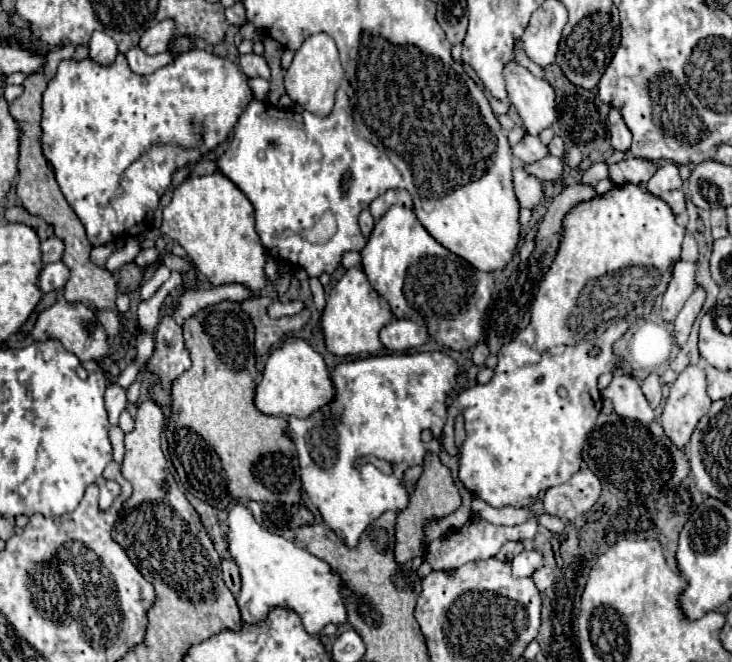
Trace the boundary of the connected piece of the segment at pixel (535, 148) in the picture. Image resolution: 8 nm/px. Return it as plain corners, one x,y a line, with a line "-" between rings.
524,135
514,147
512,147
512,153
516,159
524,161
524,163
532,163
532,161
538,161
542,157
548,155
548,149
546,145
540,143
540,139
536,135

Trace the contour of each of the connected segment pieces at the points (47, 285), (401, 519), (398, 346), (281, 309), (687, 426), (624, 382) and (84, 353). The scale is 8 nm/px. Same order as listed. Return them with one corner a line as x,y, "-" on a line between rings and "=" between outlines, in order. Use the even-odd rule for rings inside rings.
56,261
56,263
48,263
42,267
40,275
38,275
38,287
42,293
50,293
50,291
56,291
56,289
62,289
66,279
68,279
68,269
62,261
=
428,453
424,457
424,471
420,475
420,479
416,481
416,487
410,495
410,501
408,501
408,507
404,511
398,513
398,519
396,519
396,545
394,545
394,557
398,563
406,563
410,561
412,557
416,555
424,555
426,547
422,543
422,523
426,519
438,519
438,517
444,517
452,511
456,511
460,507
460,493
458,493
458,487
452,479
452,473
450,469
440,461
438,455
434,453
=
392,319
386,327
382,327
380,331
380,341
386,349
390,351
408,351
408,349
416,349
422,347
428,339
428,331
426,327
408,321
408,319
=
272,301
272,305
268,307
268,315
272,319
278,319
278,317
284,317
284,315
294,315
302,309
302,301
290,301
290,303
282,303
282,301
=
692,365
686,367
678,379
674,381
674,385
670,387
670,395
666,399
662,417
660,417
660,425
664,427
664,433
672,439
672,443
680,449
684,449
690,443
690,435
696,427
696,423
702,419
702,415
708,413
710,409
710,397
706,395
706,373
700,365
=
616,375
610,385
602,391
604,399
610,399
614,411
620,417
636,419
638,423
652,423
656,421
656,413
644,399
644,393
634,377
630,375
=
58,299
52,307
44,309
38,315
38,321
34,325
32,331
34,339
44,341
44,339
58,339
68,351
72,351
80,361
90,361
90,359
100,359
108,353
108,337
106,331
102,327
102,323
98,321
96,313
88,307
84,307
82,303
68,303
64,299

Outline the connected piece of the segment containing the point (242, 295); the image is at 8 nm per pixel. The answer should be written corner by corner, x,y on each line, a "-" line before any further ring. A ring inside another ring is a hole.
220,285
220,287
194,287
194,289
186,289
178,303
174,305
174,321
178,325
182,325
184,319
188,319
188,315
194,315
198,309
204,309
208,305
216,305
220,301
246,301
250,299
254,293
250,289
246,289
244,285

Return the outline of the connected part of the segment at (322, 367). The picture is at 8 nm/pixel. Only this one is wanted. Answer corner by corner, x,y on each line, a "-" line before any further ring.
288,337
278,349
274,349
264,365
262,381
256,383
254,403
266,415
296,415
308,417
326,401
334,399
334,387
330,381
330,371
322,355
308,345
304,339

